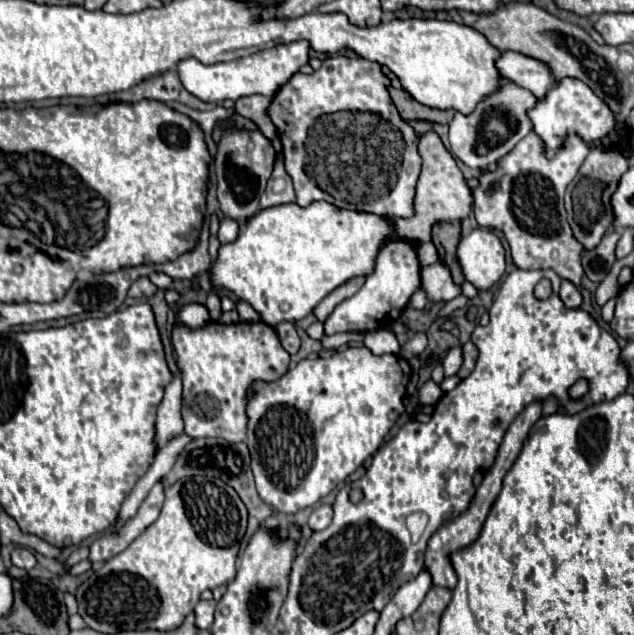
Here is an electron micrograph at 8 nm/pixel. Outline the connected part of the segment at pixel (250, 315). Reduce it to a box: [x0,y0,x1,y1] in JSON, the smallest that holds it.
[238,301,260,323]

